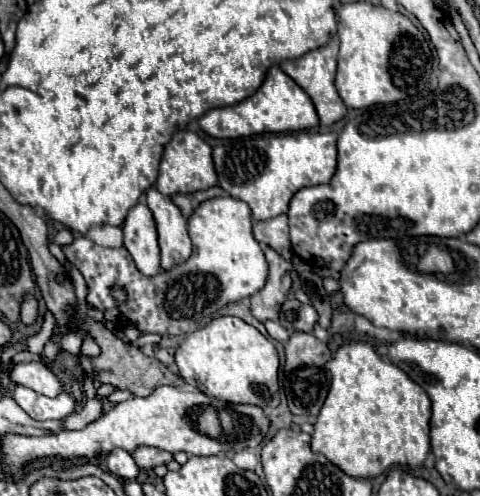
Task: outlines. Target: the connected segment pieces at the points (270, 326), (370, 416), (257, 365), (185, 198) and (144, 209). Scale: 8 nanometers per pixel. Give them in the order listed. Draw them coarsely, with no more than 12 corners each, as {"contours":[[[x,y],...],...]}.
{"contours":[[[266,322],[268,334],[286,342],[290,338],[288,330],[282,328],[278,322]],[[370,342],[326,364],[312,450],[354,478],[418,468],[430,398]],[[236,316],[176,350],[184,382],[278,406],[274,344]],[[174,194],[174,204],[190,216],[204,194]],[[146,204],[124,220],[124,248],[144,276],[160,272],[156,222]]]}

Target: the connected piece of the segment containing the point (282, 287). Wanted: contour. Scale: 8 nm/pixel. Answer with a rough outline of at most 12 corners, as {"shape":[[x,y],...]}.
{"shape":[[270,246],[266,286],[252,294],[252,314],[260,322],[278,320],[292,280],[290,262]]}

